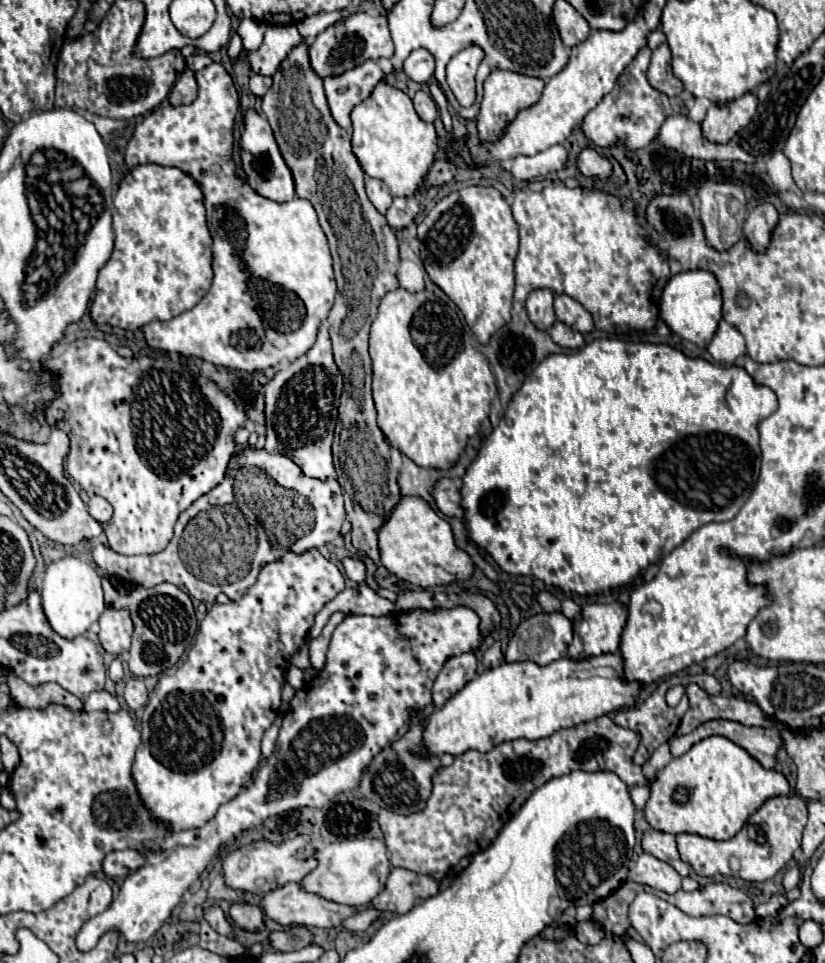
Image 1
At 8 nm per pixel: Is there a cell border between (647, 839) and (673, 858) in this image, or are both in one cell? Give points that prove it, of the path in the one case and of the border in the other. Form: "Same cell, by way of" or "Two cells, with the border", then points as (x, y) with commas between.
Same cell, by way of (672, 853)

